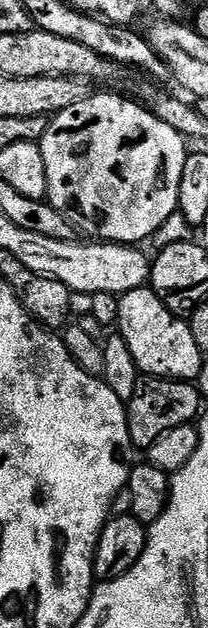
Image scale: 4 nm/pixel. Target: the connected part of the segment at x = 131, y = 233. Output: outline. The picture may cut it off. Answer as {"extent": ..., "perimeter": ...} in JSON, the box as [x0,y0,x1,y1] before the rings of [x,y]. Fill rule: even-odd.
{"extent":[39,94,187,245],"perimeter":[[[90,94],[89,98],[63,109],[48,120],[39,140],[43,165],[47,165],[47,202],[73,224],[85,237],[106,243],[141,245],[169,218],[179,211],[179,189],[183,181],[183,165],[187,140],[162,119],[150,116],[149,108],[132,103],[121,95]]]}

